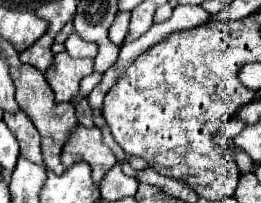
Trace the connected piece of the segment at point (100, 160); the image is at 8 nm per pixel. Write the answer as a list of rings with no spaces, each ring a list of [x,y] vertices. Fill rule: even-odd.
[[[79,125],[69,143],[63,147],[63,155],[61,155],[63,165],[69,169],[79,161],[85,161],[91,165],[93,169],[93,181],[99,187],[101,179],[105,177],[105,173],[117,163],[117,157],[113,155],[113,151],[103,143],[101,139],[101,131],[97,127],[83,127]]]

